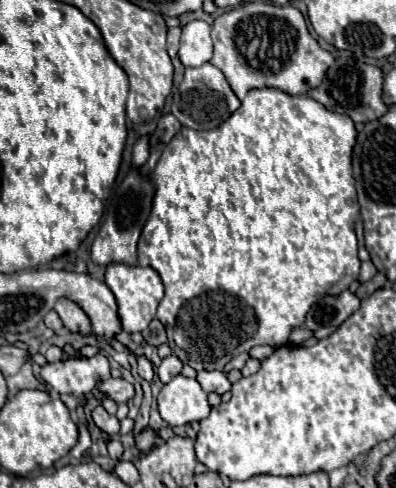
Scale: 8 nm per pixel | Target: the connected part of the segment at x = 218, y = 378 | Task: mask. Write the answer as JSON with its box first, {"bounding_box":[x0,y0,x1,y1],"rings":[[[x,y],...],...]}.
{"bounding_box":[197,370,231,394],"rings":[[[219,370],[213,372],[199,372],[197,374],[197,382],[203,386],[205,392],[217,392],[217,394],[225,394],[231,390],[231,382],[227,380],[227,376]]]}

